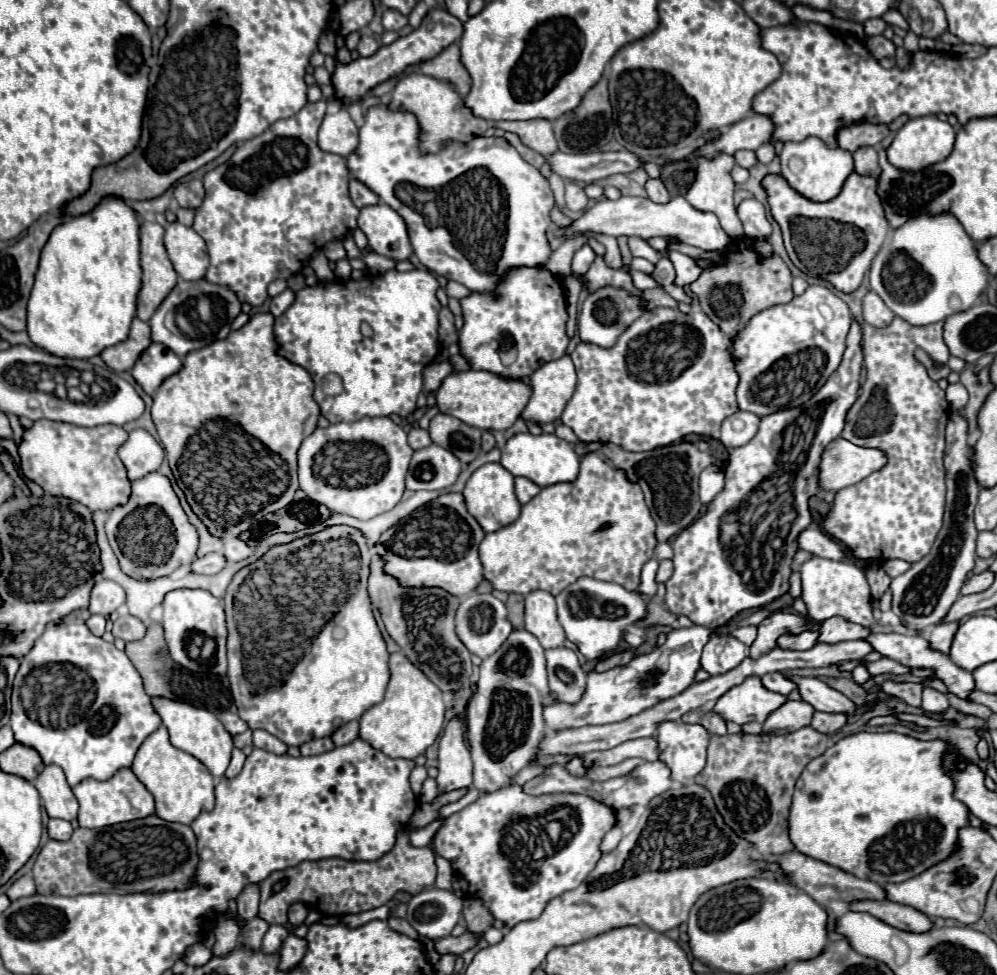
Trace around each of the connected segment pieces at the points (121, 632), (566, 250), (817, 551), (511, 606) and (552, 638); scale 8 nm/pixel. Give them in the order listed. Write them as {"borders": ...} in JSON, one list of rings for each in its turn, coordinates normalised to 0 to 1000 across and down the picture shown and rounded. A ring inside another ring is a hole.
{"borders":[[[[133,631],[119,633],[119,635],[113,639],[113,651],[115,651],[117,655],[123,655],[125,659],[129,659],[129,657],[139,657],[139,655],[143,655],[145,649],[147,649],[147,641],[145,641],[141,635],[135,635]]],[[[579,243],[579,245],[569,245],[567,249],[563,249],[563,253],[559,257],[553,259],[553,266],[545,272],[549,278],[553,278],[553,282],[557,284],[571,284],[573,282],[573,266],[575,259],[587,249],[587,243]]],[[[817,538],[801,549],[801,561],[805,565],[811,565],[811,567],[825,571],[825,573],[850,575],[846,561],[834,549],[829,549],[823,541],[817,541]]],[[[513,608],[509,614],[509,625],[511,625],[511,635],[517,647],[525,645],[525,612]]],[[[533,606],[527,612],[527,645],[535,649],[545,666],[567,662],[567,647],[559,637],[557,612],[549,606]]]]}

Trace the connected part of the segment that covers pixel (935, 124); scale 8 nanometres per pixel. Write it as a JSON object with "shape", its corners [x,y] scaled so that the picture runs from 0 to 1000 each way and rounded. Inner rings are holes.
{"shape":[[[920,120],[912,122],[898,138],[894,151],[890,153],[890,163],[894,169],[908,173],[908,175],[924,175],[936,167],[946,165],[954,155],[958,147],[958,134],[950,124],[944,124],[940,120]]]}

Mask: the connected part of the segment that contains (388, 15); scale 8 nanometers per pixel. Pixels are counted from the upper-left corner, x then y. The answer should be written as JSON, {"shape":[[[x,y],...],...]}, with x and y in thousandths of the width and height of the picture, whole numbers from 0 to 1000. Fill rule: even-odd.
{"shape":[[[386,9],[386,13],[384,13],[386,32],[400,32],[404,26],[408,26],[406,15],[402,15],[400,11],[394,11],[394,9]]]}

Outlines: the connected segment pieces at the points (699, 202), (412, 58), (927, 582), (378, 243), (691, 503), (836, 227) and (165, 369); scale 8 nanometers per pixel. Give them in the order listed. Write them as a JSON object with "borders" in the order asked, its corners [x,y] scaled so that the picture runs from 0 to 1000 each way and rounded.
{"borders":[[[[721,159],[717,161],[715,165],[709,165],[709,163],[699,163],[699,182],[697,182],[697,188],[693,190],[693,194],[689,196],[687,204],[701,216],[711,216],[711,218],[717,218],[723,227],[723,233],[729,237],[729,241],[733,241],[735,245],[745,245],[745,231],[741,229],[741,223],[739,223],[739,216],[737,216],[737,210],[735,210],[735,194],[737,194],[737,188],[731,179],[731,175],[735,173],[737,169],[737,163],[733,159]]],[[[436,7],[428,13],[428,17],[424,19],[422,28],[418,28],[416,32],[412,32],[406,38],[400,38],[396,44],[392,46],[382,46],[380,52],[372,58],[360,58],[356,63],[352,63],[350,67],[342,67],[338,65],[336,69],[336,77],[334,77],[334,87],[336,87],[336,97],[346,106],[356,106],[358,102],[362,102],[368,93],[372,93],[376,87],[402,77],[408,69],[412,67],[420,67],[428,61],[434,61],[436,56],[440,56],[444,50],[448,50],[452,44],[458,44],[464,36],[464,24],[454,17],[448,9]]],[[[962,424],[952,426],[950,434],[950,458],[948,458],[948,483],[950,483],[950,514],[948,514],[948,528],[946,541],[938,553],[934,565],[914,579],[914,584],[894,596],[896,608],[896,629],[904,635],[904,639],[924,649],[932,643],[938,643],[946,637],[946,631],[954,625],[958,614],[962,612],[962,604],[970,594],[970,588],[978,579],[978,553],[980,543],[976,536],[976,522],[982,510],[984,499],[976,489],[976,481],[972,477],[974,458],[970,456],[970,432]]],[[[386,208],[362,214],[360,235],[368,241],[372,257],[380,262],[404,268],[414,259],[406,227],[396,214],[388,212]]],[[[609,454],[603,458],[603,465],[613,473],[617,481],[627,483],[629,491],[641,495],[647,508],[647,516],[659,538],[659,555],[673,555],[681,545],[685,545],[701,530],[703,514],[699,508],[699,493],[703,483],[715,475],[711,465],[703,465],[693,454],[677,454],[649,465],[631,465],[619,456]]],[[[854,177],[844,198],[829,208],[815,208],[803,202],[781,179],[769,179],[765,192],[771,200],[773,218],[783,231],[787,255],[795,272],[813,284],[831,288],[840,298],[856,301],[866,290],[874,268],[894,237],[878,198],[878,184]]],[[[151,352],[143,364],[137,368],[137,372],[131,378],[133,389],[143,397],[145,403],[153,405],[155,399],[174,383],[178,383],[184,376],[184,370],[161,352]]]]}

